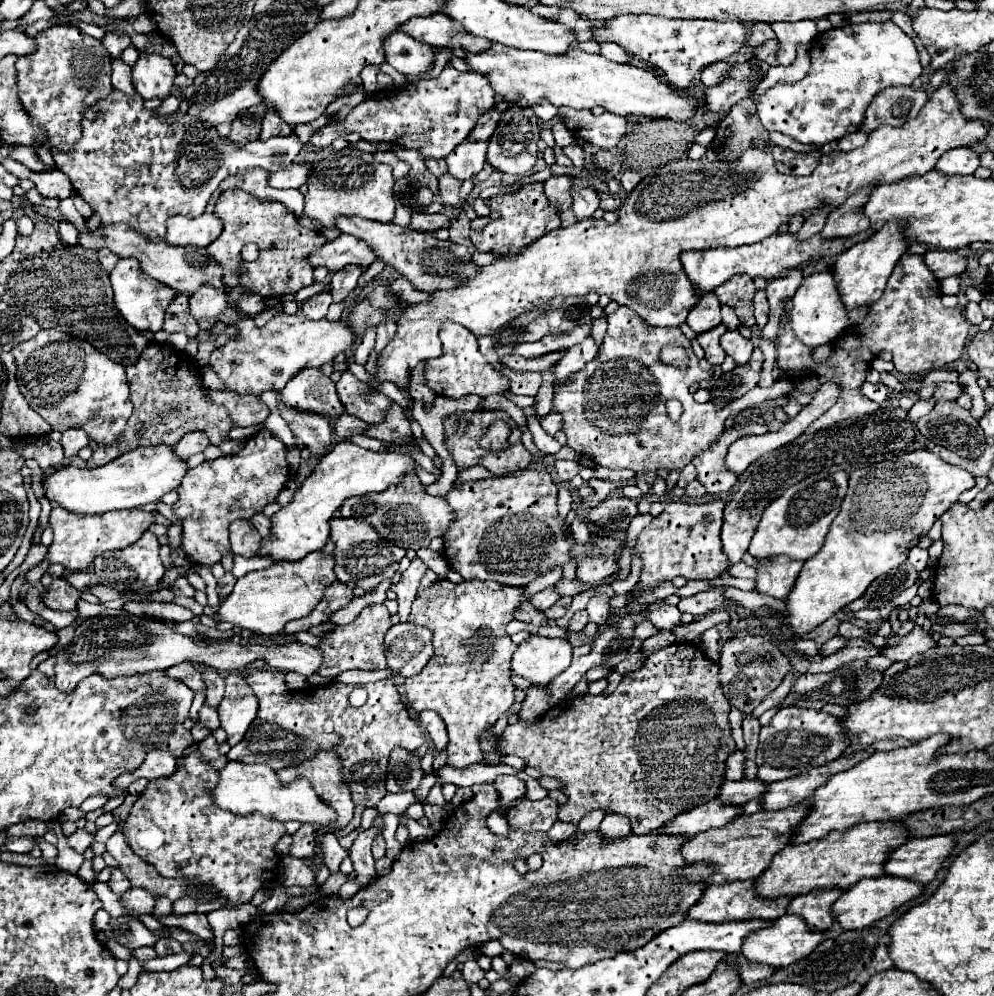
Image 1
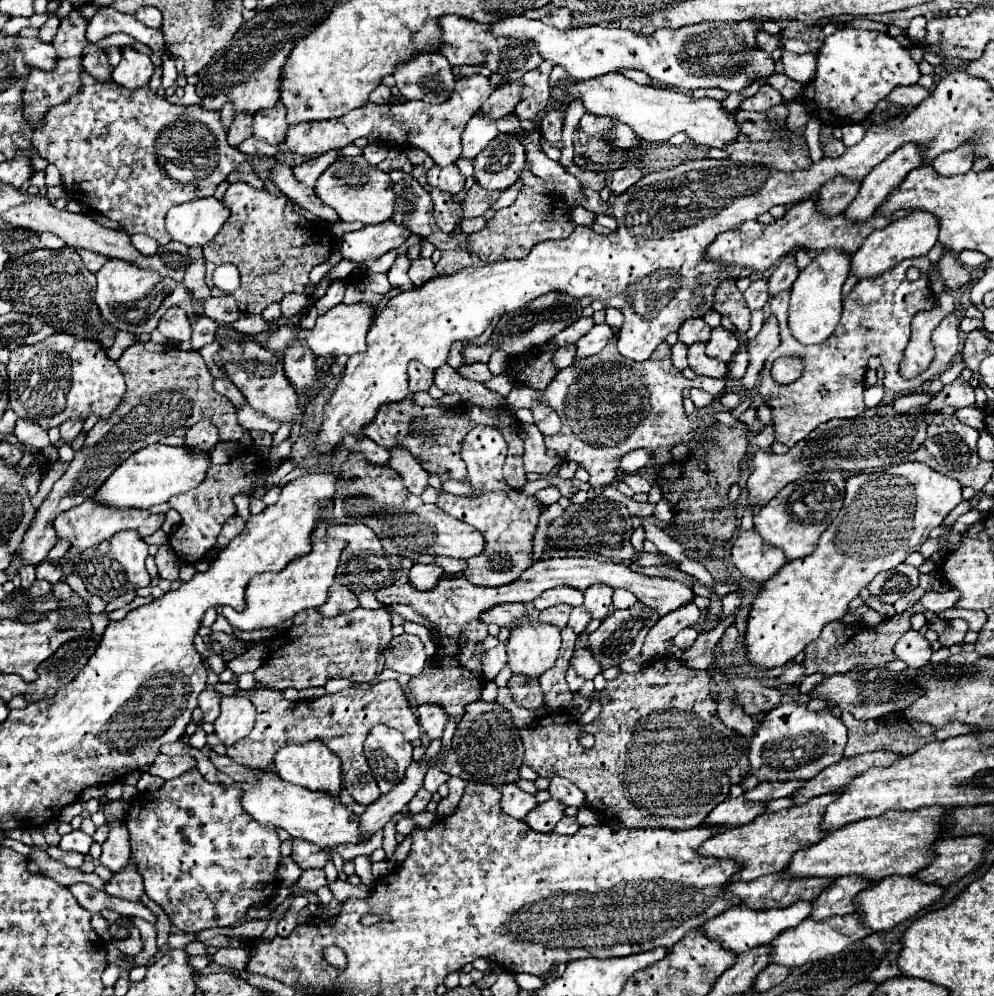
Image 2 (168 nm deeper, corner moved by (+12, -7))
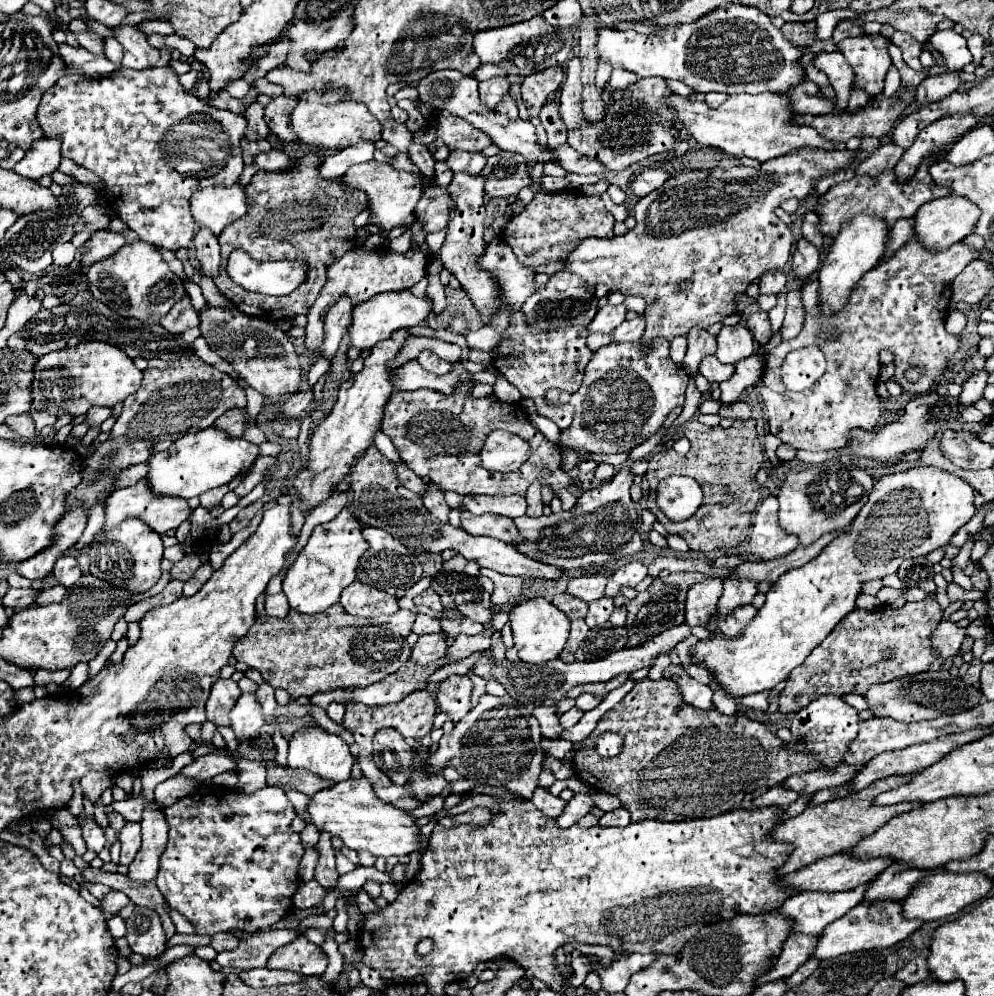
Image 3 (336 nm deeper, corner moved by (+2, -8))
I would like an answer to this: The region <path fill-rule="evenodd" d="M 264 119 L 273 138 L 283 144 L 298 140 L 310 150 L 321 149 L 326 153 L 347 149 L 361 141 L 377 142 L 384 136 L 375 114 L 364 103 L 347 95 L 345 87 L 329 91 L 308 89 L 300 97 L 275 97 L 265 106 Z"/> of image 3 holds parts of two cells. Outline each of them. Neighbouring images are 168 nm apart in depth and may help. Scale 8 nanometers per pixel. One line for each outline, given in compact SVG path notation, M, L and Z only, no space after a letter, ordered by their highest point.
M345 87L329 91L306 90L292 111L291 122L299 142L310 150L321 149L326 153L347 149L361 141L377 142L384 136L383 126L375 114L364 103L347 95Z
M282 95L275 97L265 106L264 119L273 138L284 143L297 140L292 129L292 111L299 101L299 97Z

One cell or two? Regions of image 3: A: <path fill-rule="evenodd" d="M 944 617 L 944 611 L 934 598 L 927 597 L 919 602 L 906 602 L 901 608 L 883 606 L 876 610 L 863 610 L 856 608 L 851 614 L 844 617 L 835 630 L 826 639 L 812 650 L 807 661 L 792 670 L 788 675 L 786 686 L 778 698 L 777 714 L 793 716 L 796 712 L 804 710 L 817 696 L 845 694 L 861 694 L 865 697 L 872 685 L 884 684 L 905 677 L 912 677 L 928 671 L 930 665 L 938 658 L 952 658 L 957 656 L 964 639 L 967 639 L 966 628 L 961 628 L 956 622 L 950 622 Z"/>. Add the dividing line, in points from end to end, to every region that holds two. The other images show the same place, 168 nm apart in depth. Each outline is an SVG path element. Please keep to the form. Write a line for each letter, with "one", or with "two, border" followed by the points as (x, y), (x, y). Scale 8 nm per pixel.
A: two, border (944, 618), (936, 626), (930, 638), (930, 643), (939, 657)

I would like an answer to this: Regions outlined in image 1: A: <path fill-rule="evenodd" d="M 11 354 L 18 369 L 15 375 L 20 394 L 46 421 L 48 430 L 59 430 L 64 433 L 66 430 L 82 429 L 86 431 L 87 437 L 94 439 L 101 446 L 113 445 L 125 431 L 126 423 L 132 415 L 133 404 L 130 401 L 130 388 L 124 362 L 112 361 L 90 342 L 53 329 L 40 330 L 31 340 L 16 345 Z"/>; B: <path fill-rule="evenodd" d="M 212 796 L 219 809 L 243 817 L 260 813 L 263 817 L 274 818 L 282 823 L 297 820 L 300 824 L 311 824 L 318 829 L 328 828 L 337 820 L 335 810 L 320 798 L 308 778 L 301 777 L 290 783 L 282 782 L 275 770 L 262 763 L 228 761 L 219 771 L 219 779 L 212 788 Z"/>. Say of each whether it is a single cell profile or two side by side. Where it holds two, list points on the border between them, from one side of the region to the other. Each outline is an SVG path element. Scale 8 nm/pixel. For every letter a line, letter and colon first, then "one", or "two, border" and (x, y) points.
A: one
B: one

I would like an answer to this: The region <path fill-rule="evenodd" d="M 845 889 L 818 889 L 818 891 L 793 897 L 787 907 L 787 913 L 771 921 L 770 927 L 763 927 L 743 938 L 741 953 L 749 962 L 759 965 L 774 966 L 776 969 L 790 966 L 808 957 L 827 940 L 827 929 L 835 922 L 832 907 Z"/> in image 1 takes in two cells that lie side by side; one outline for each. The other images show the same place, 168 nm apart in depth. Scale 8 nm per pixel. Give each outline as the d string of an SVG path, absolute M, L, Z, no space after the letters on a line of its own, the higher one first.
M818 889L813 893L793 897L787 913L802 917L811 929L827 930L835 922L832 907L844 891L845 889Z
M786 913L771 921L770 927L763 927L763 930L757 930L743 938L740 952L749 962L780 969L808 957L824 940L827 940L827 934L827 930L809 928L799 915Z

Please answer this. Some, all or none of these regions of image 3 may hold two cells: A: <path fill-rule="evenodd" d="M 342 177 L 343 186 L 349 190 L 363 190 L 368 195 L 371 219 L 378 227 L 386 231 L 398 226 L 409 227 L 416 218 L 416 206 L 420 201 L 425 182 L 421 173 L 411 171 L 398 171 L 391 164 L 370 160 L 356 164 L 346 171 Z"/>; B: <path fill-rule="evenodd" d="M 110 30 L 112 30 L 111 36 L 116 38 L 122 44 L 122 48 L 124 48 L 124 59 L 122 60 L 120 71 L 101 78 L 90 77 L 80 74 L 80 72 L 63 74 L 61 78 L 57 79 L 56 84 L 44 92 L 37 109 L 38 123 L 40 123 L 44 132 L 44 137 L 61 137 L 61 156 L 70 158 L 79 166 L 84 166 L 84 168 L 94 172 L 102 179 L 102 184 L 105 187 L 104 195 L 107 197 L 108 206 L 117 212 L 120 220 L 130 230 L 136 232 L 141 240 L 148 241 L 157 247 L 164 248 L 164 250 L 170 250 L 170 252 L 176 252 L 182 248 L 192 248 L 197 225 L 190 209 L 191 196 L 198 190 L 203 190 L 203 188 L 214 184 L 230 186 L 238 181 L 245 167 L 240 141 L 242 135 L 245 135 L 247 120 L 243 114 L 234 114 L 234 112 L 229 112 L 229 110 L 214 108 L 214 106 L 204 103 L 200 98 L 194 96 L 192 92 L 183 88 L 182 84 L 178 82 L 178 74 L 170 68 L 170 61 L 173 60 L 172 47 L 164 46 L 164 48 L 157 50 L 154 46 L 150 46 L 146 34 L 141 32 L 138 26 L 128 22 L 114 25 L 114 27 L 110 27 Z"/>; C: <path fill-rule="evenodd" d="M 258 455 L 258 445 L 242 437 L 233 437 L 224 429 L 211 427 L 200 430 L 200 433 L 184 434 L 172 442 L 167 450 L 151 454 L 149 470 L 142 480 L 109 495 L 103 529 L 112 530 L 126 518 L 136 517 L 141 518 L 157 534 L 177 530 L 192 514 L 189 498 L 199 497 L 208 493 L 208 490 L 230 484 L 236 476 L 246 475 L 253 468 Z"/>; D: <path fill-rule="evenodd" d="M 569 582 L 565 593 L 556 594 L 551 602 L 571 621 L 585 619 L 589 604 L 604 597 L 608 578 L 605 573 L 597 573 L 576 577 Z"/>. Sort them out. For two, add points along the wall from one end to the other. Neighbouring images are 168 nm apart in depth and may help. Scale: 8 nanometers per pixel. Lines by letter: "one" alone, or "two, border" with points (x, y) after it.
A: one
B: two, border (159, 50), (159, 58), (152, 65), (139, 70), (121, 67)
C: two, border (145, 476), (149, 486), (157, 494), (187, 499)
D: two, border (565, 593), (579, 597), (588, 605)

